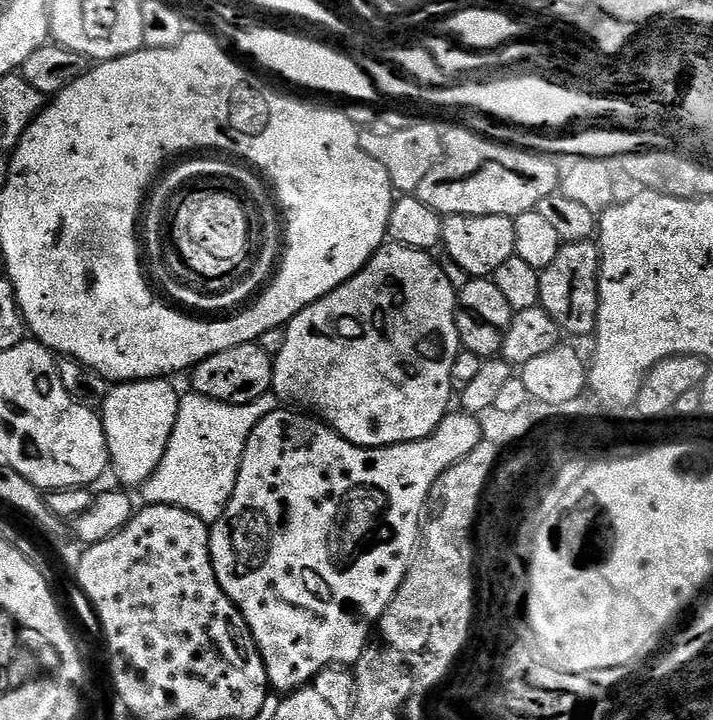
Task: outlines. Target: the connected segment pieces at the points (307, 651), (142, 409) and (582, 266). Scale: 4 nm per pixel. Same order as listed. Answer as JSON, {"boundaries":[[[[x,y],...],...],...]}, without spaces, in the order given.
{"boundaries":[[[[277,410],[266,414],[266,418],[262,418],[262,422],[254,426],[246,442],[246,450],[242,454],[234,494],[222,518],[210,528],[214,574],[222,590],[226,590],[228,597],[235,602],[238,610],[246,618],[246,626],[250,626],[250,634],[266,666],[269,685],[275,691],[277,688],[280,694],[294,692],[304,687],[326,668],[354,666],[360,661],[360,656],[368,647],[374,629],[379,625],[381,614],[386,610],[386,606],[390,606],[398,586],[402,586],[408,567],[412,565],[418,551],[422,535],[422,517],[425,515],[428,495],[434,482],[438,482],[440,475],[450,470],[450,466],[466,458],[466,454],[470,454],[470,450],[474,450],[474,446],[478,446],[486,436],[486,432],[480,429],[481,421],[477,417],[469,416],[463,410],[452,410],[426,438],[411,440],[405,444],[391,444],[385,448],[360,448],[311,415],[299,410],[284,411],[288,412]]],[[[168,378],[129,380],[108,389],[102,409],[108,458],[111,471],[116,471],[117,478],[121,480],[119,483],[125,489],[139,489],[151,478],[154,470],[158,470],[158,462],[162,462],[162,454],[166,454],[181,398],[181,393],[176,392],[172,383]]],[[[592,240],[561,243],[558,255],[550,266],[540,269],[539,307],[554,318],[561,333],[568,336],[591,337],[596,330],[600,305],[600,246]]]]}

